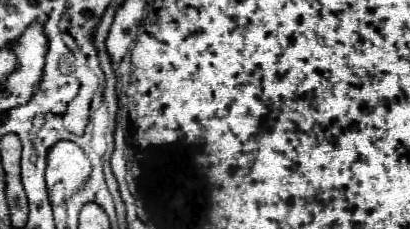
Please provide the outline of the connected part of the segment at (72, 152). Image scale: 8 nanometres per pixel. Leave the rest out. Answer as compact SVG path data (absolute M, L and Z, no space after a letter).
M59 141L47 155L47 189L53 189L57 181L65 183L67 189L81 189L81 183L89 177L91 163L83 149L73 141Z

